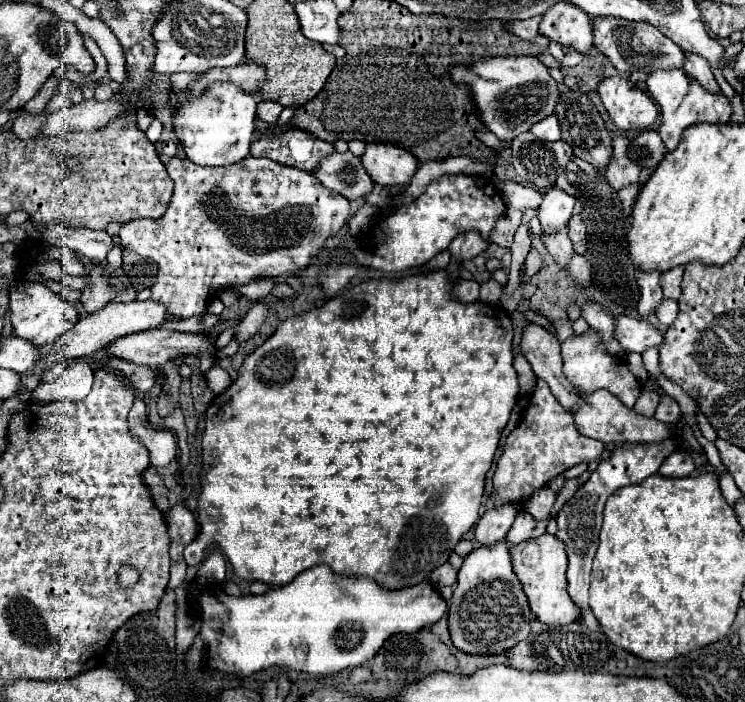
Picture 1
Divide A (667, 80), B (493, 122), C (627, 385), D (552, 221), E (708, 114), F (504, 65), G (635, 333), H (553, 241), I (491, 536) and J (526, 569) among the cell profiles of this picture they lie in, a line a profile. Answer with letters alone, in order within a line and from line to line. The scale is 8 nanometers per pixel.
A E
B F
C
D
G
H
I
J

